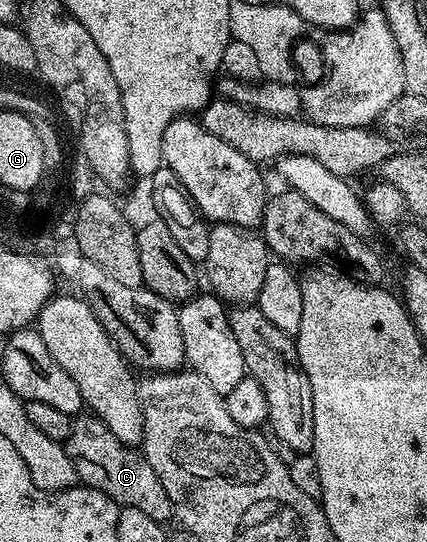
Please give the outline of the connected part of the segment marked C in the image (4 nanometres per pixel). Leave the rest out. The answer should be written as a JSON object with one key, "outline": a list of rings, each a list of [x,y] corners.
{"outline":[[[77,416],[73,418],[73,427],[64,448],[71,464],[75,468],[78,479],[93,490],[103,492],[118,507],[134,506],[139,512],[147,512],[151,520],[165,524],[168,518],[174,517],[171,496],[167,496],[167,488],[155,476],[155,468],[147,464],[144,453],[137,448],[126,448],[95,416]]]}

